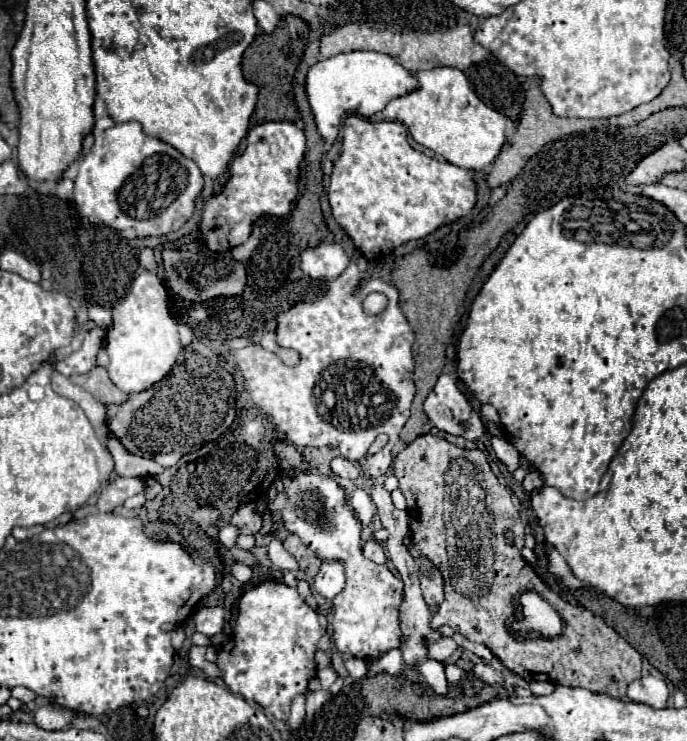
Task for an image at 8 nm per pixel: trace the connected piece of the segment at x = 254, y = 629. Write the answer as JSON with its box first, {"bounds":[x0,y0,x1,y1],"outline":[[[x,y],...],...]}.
{"bounds":[219,582,327,722],"outline":[[[263,582],[247,590],[239,600],[237,626],[219,656],[223,682],[233,694],[257,702],[277,720],[287,722],[291,702],[299,694],[307,694],[309,680],[315,676],[317,642],[327,630],[319,624],[317,612],[309,608],[295,588],[281,582]]]}

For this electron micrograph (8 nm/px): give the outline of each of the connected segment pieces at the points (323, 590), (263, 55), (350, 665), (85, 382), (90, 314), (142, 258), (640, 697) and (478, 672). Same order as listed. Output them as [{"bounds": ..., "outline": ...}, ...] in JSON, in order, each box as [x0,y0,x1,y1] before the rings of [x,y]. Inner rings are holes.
[{"bounds":[315,562,345,600],"outline":[[[323,562],[319,568],[319,574],[315,576],[315,590],[325,598],[333,600],[345,586],[345,574],[341,562]]]},{"bounds":[243,16,309,127],"outline":[[[285,16],[281,18],[279,26],[271,34],[257,34],[251,46],[243,54],[243,76],[259,86],[259,100],[257,108],[251,116],[249,127],[269,120],[287,120],[295,122],[299,118],[295,100],[293,100],[293,74],[295,68],[305,52],[305,36],[303,30],[309,30],[307,22],[299,16]],[[265,88],[267,88],[267,106],[265,106]]]},{"bounds":[345,656,367,678],"outline":[[[353,656],[345,658],[345,668],[347,668],[349,676],[353,676],[353,678],[363,678],[367,674],[367,664],[359,658],[353,658]]]},{"bounds":[71,366,129,404],"outline":[[[95,366],[91,368],[87,374],[83,376],[71,376],[71,382],[75,382],[77,386],[85,388],[87,392],[91,392],[99,402],[103,404],[123,404],[129,394],[123,394],[109,378],[107,370],[103,366]]]},{"bounds":[77,306,111,328],"outline":[[[101,306],[81,308],[77,312],[77,320],[93,320],[99,328],[109,328],[111,326],[111,310],[101,308]]]},{"bounds":[138,248,157,272],"outline":[[[143,248],[143,250],[141,250],[141,254],[138,256],[138,260],[141,262],[141,266],[145,266],[147,270],[151,270],[151,272],[155,272],[155,270],[157,270],[157,264],[155,264],[153,250],[151,250],[151,248]]]},{"bounds":[627,676,669,710],"outline":[[[643,676],[641,680],[635,680],[635,682],[629,684],[627,696],[633,702],[643,702],[643,704],[659,710],[659,708],[667,706],[669,688],[667,688],[667,684],[665,684],[663,678]]]},{"bounds":[471,662,504,686],"outline":[[[483,662],[478,663],[471,671],[477,678],[483,681],[485,685],[504,686],[502,676],[499,676],[499,672],[495,672],[489,664]]]}]

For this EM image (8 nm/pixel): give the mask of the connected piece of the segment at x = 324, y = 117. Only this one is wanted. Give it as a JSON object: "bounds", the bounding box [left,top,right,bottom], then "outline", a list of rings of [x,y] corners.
{"bounds":[307,52,419,144],"outline":[[[343,52],[327,60],[319,60],[307,74],[307,98],[317,122],[317,128],[327,144],[333,144],[339,126],[347,114],[359,114],[371,118],[373,114],[381,112],[391,98],[399,98],[409,94],[419,86],[415,74],[403,68],[395,58],[381,52]]]}

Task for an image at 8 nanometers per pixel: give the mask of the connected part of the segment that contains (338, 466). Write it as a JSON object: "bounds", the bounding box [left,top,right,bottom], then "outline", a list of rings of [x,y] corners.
{"bounds":[330,457,359,479],"outline":[[[343,457],[334,458],[330,464],[333,475],[342,478],[356,479],[359,476],[359,467]]]}

